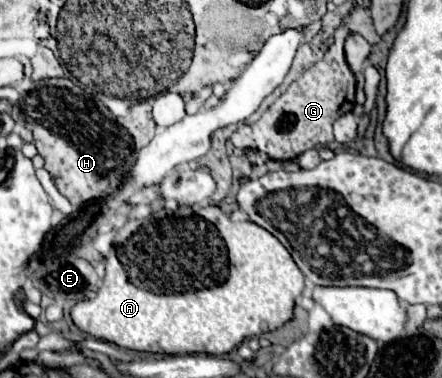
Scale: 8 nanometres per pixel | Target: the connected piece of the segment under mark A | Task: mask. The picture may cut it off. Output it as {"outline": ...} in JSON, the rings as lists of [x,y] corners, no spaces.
{"outline":[[[189,206],[189,208],[177,208],[167,210],[161,208],[153,212],[149,218],[143,220],[129,220],[115,238],[115,250],[107,256],[107,274],[103,280],[103,288],[97,292],[93,300],[77,302],[71,308],[73,322],[87,334],[99,340],[107,340],[117,344],[119,348],[135,350],[135,352],[151,352],[151,354],[211,354],[221,356],[233,352],[245,338],[261,336],[265,332],[273,332],[287,324],[293,318],[295,308],[295,296],[299,296],[305,288],[305,278],[297,264],[293,262],[287,248],[269,232],[265,232],[261,226],[253,222],[231,222],[229,214],[223,214],[217,206]]]}

